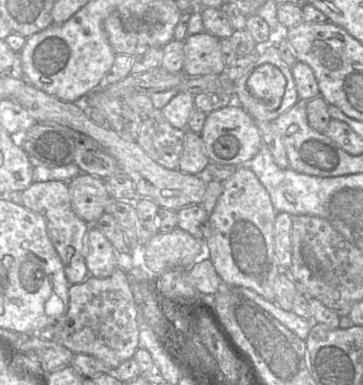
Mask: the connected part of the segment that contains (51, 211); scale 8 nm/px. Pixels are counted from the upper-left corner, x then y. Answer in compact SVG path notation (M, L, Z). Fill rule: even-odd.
M55 180L32 182L22 192L22 204L44 218L48 236L60 255L65 275L70 285L83 282L89 275L85 262L85 238L90 224L78 217L74 212L68 182Z

